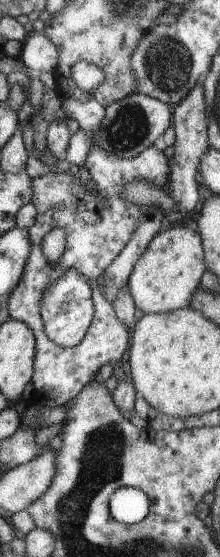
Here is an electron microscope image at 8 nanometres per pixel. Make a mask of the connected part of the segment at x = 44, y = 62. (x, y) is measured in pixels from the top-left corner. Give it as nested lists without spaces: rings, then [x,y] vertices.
[[[33,32],[25,38],[21,42],[18,55],[22,64],[30,71],[34,71],[34,74],[53,73],[57,64],[57,50],[50,43],[50,40],[38,32]]]

